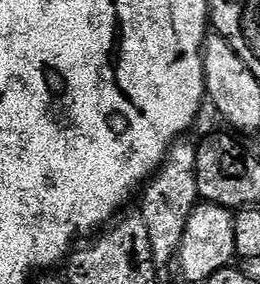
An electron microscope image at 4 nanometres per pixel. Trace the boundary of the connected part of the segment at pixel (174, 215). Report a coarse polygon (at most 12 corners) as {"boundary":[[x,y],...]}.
{"boundary":[[174,143],[144,187],[156,267],[178,255],[199,204],[196,145]]}

